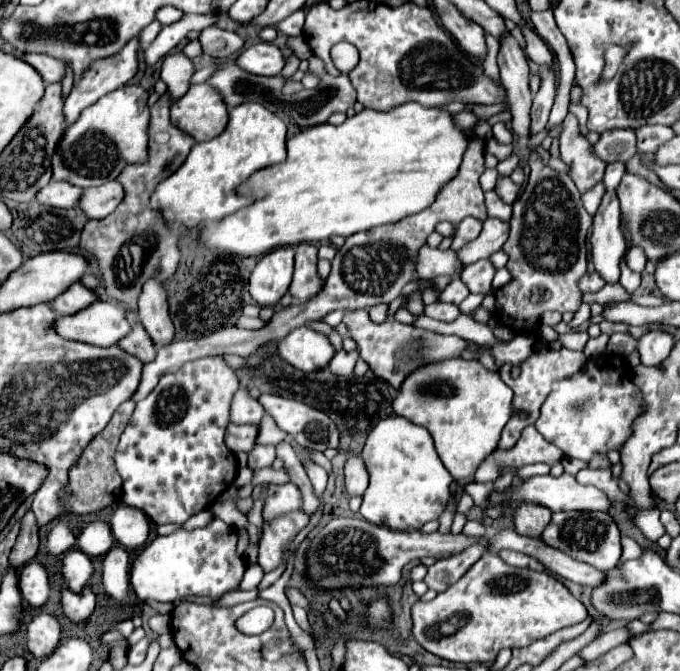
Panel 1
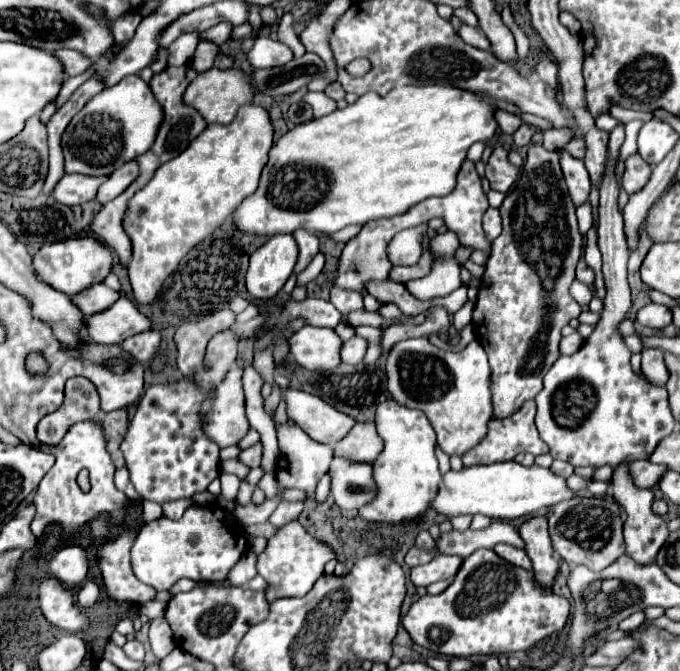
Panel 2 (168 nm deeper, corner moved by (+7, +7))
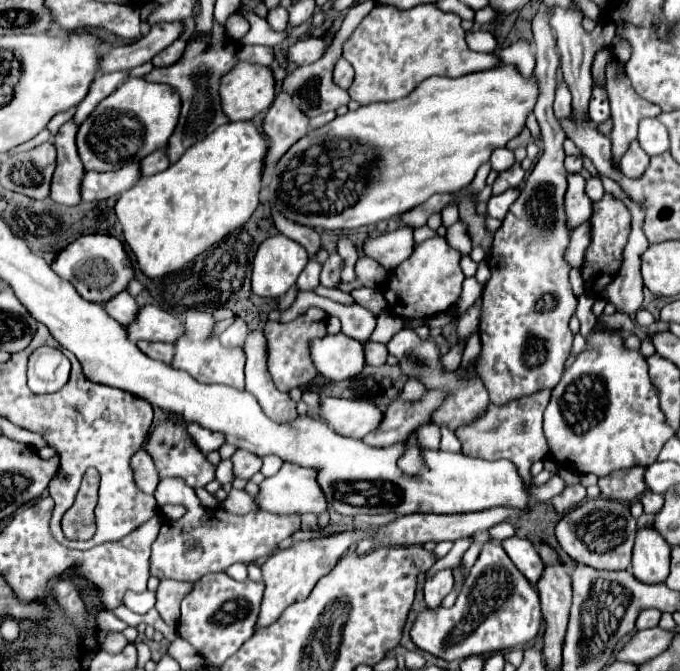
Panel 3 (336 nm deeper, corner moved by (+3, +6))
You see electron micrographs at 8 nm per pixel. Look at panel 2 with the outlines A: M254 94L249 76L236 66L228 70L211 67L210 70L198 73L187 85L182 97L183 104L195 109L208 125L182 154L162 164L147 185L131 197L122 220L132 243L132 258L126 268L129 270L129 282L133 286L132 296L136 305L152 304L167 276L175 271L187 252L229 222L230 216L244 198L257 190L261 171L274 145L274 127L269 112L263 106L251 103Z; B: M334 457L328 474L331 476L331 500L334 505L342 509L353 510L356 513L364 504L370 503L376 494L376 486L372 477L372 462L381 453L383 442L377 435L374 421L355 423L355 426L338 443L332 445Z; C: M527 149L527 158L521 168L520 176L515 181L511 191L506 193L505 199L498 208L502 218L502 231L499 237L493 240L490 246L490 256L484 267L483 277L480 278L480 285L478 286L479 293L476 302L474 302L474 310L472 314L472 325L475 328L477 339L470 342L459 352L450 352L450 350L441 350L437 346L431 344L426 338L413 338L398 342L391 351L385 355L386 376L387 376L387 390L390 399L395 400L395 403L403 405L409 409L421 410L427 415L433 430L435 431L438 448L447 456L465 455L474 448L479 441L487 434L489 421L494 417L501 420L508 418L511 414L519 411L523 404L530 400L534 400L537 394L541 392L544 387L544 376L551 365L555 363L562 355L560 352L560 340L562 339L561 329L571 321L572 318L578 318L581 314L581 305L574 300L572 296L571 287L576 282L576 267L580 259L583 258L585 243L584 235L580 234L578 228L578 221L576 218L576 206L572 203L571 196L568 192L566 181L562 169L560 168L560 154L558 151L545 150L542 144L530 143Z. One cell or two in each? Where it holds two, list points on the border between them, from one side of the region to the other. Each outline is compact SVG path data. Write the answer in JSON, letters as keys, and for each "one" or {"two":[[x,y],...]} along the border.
{"A":{"two":[[250,102],[245,102],[235,112],[230,122],[208,125]]},"B":{"two":[[334,457],[344,456],[350,460],[371,463]]},"C":{"two":[[476,339],[486,354],[490,370],[493,416]]}}

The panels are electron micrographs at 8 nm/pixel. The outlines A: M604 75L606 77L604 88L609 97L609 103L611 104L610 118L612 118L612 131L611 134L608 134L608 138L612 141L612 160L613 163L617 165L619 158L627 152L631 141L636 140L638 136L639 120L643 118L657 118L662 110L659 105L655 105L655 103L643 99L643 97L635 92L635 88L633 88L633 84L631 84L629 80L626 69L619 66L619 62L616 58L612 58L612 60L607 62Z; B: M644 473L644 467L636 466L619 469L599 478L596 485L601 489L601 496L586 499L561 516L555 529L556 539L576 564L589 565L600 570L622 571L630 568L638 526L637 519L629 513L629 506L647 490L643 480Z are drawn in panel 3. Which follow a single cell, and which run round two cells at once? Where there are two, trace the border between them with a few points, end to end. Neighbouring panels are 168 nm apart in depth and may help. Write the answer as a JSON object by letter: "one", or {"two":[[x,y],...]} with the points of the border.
{"A":"one","B":{"two":[[601,496],[615,500],[629,503]]}}

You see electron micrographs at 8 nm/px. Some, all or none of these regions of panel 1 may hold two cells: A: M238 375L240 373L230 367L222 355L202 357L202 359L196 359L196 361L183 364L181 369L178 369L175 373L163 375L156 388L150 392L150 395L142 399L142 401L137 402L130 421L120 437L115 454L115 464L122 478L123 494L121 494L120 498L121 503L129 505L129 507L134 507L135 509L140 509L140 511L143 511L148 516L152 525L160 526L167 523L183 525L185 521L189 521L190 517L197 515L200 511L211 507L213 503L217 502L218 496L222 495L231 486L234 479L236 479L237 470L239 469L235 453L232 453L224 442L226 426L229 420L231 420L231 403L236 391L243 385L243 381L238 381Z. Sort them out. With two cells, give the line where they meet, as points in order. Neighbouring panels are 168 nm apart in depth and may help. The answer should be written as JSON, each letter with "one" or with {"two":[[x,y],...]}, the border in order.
{"A":"one"}

